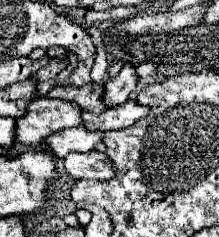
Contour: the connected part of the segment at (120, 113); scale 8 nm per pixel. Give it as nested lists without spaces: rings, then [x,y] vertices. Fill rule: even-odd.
[[[132,100],[108,108],[102,114],[90,114],[90,112],[82,112],[82,126],[86,130],[100,130],[100,132],[108,132],[108,130],[120,130],[120,128],[128,128],[134,122],[138,122],[140,118],[144,118],[144,114],[148,114],[150,110],[146,106],[140,106]]]

